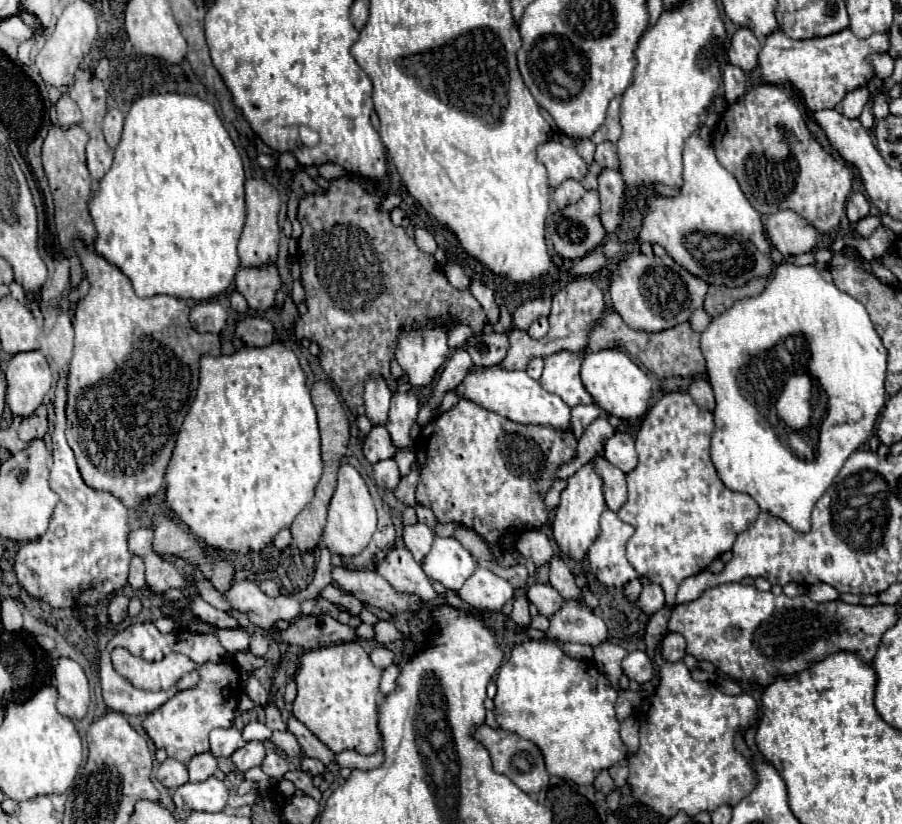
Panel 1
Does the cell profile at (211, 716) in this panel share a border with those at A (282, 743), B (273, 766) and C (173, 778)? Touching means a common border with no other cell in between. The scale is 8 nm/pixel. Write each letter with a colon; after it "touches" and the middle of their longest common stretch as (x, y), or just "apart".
A: apart
B: apart
C: touches (177, 760)

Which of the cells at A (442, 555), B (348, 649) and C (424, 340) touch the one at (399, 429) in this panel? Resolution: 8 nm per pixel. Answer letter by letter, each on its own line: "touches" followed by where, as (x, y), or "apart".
A: apart
B: apart
C: touches (410, 384)

